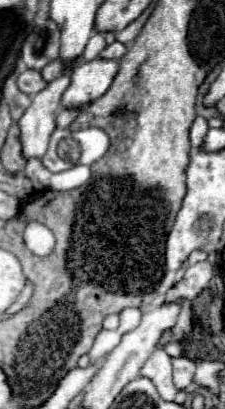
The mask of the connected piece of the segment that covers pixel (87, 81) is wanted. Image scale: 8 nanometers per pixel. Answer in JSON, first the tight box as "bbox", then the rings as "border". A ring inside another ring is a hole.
{"bbox":[62,57,118,109],"border":[[[98,57],[88,63],[78,63],[78,69],[74,69],[70,89],[66,89],[66,93],[62,95],[62,107],[64,109],[88,107],[108,91],[116,73],[118,61]]]}

